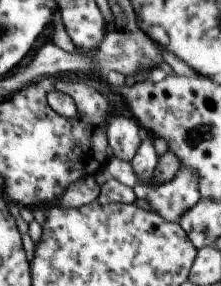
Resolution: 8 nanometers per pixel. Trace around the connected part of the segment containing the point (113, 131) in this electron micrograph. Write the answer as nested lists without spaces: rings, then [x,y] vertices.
[[[109,114],[106,123],[106,140],[110,156],[117,157],[121,161],[131,161],[142,139],[141,127],[133,117],[125,118]]]

